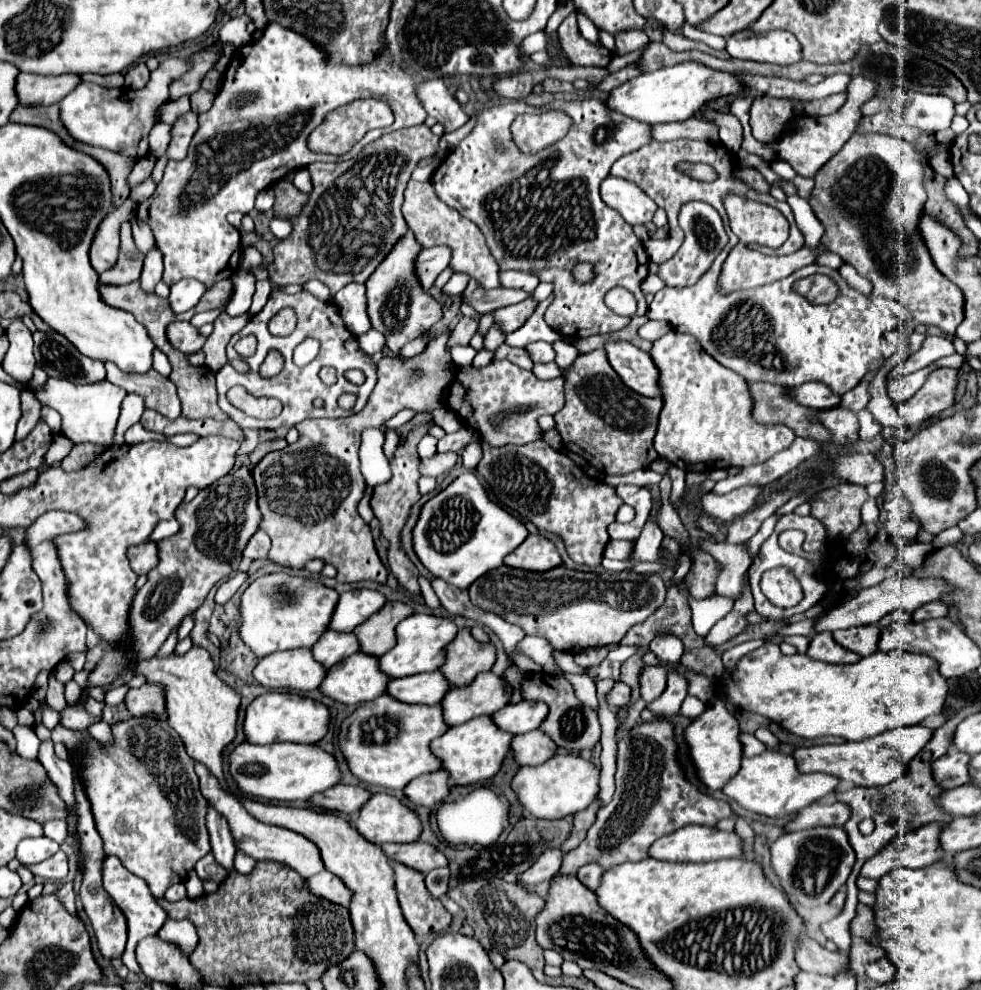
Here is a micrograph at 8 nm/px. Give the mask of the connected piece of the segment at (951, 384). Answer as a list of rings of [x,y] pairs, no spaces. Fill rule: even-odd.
[[[937,369],[929,375],[925,385],[905,403],[901,405],[903,419],[909,425],[923,423],[949,409],[955,401],[957,389],[957,369]]]

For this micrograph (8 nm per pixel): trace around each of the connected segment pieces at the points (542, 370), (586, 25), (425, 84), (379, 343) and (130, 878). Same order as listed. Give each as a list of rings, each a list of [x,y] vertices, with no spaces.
[[[547,363],[547,365],[535,365],[533,375],[537,379],[553,379],[553,377],[559,377],[561,371],[559,371],[559,367],[555,363]]]
[[[575,11],[577,13],[577,21],[579,21],[579,31],[587,37],[587,39],[591,39],[591,41],[595,41],[595,43],[599,43],[599,35],[597,35],[597,27],[593,25],[593,21],[589,21],[587,19],[587,15],[583,15],[583,11]]]
[[[427,79],[417,85],[417,97],[427,115],[435,117],[445,129],[459,129],[469,117],[461,111],[459,101],[445,89],[441,79]]]
[[[369,329],[367,333],[359,335],[359,345],[361,345],[361,349],[363,349],[367,355],[373,355],[373,353],[381,351],[381,347],[385,345],[385,337],[383,337],[379,331]]]
[[[107,857],[103,861],[103,869],[101,869],[101,875],[103,875],[103,887],[105,891],[111,895],[111,899],[117,903],[117,907],[123,911],[123,915],[127,917],[127,933],[129,933],[129,939],[127,939],[127,949],[123,953],[123,963],[129,967],[129,971],[135,971],[135,973],[141,973],[137,961],[135,961],[135,945],[145,939],[145,937],[151,937],[151,935],[157,935],[157,931],[163,927],[165,921],[167,921],[167,915],[165,910],[161,908],[151,891],[147,889],[147,883],[139,877],[135,877],[131,871],[127,871],[121,861],[117,857]]]

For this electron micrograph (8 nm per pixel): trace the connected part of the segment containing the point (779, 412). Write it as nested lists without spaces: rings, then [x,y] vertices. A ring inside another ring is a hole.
[[[749,383],[755,403],[755,417],[759,423],[785,423],[795,429],[795,435],[815,437],[817,441],[829,443],[831,433],[819,421],[819,409],[797,405],[787,397],[787,389],[771,383]]]

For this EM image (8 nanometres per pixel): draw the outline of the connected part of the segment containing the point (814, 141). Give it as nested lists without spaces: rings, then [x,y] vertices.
[[[851,77],[849,89],[847,89],[847,101],[843,103],[841,109],[837,109],[835,113],[825,115],[825,117],[811,117],[811,115],[795,117],[797,129],[789,131],[789,133],[781,133],[777,137],[777,141],[771,141],[771,143],[761,143],[761,141],[757,141],[751,135],[749,109],[751,109],[751,103],[755,99],[753,95],[737,95],[733,99],[733,103],[731,103],[731,113],[743,125],[743,149],[747,153],[755,153],[755,155],[759,155],[766,162],[773,162],[776,159],[787,161],[801,177],[813,177],[819,171],[819,167],[825,165],[845,145],[845,141],[853,135],[853,131],[857,127],[857,121],[861,119],[859,107],[861,107],[861,103],[869,101],[875,95],[875,89],[877,89],[875,81],[867,81],[865,77]]]

